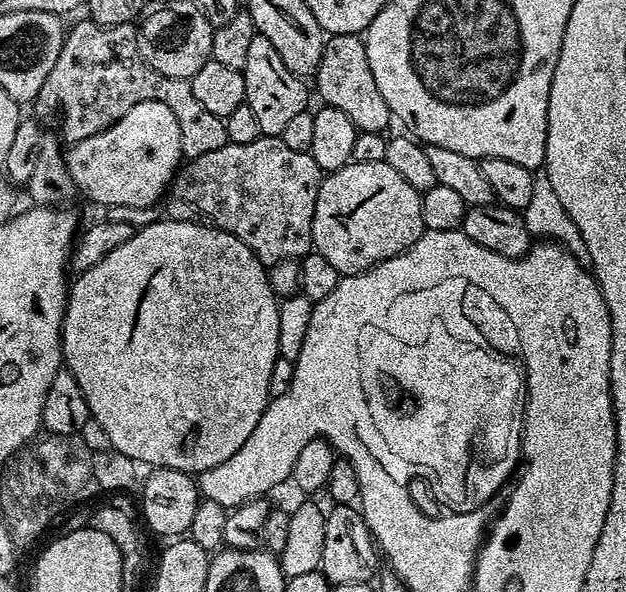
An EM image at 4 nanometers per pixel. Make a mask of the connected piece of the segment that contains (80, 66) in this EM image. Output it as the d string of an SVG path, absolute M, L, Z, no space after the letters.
M90 17L76 22L63 37L63 45L59 49L56 65L52 67L48 84L53 87L55 99L63 110L63 131L61 135L68 144L75 144L93 134L99 134L107 127L114 125L119 119L125 117L131 106L138 102L156 99L164 102L176 115L180 127L180 149L187 157L204 155L213 149L224 147L229 140L227 138L227 124L224 116L214 115L193 97L193 89L190 82L177 77L165 77L165 73L157 73L157 69L150 67L139 56L135 46L136 28L131 23L118 23L112 27L102 27L94 23Z

